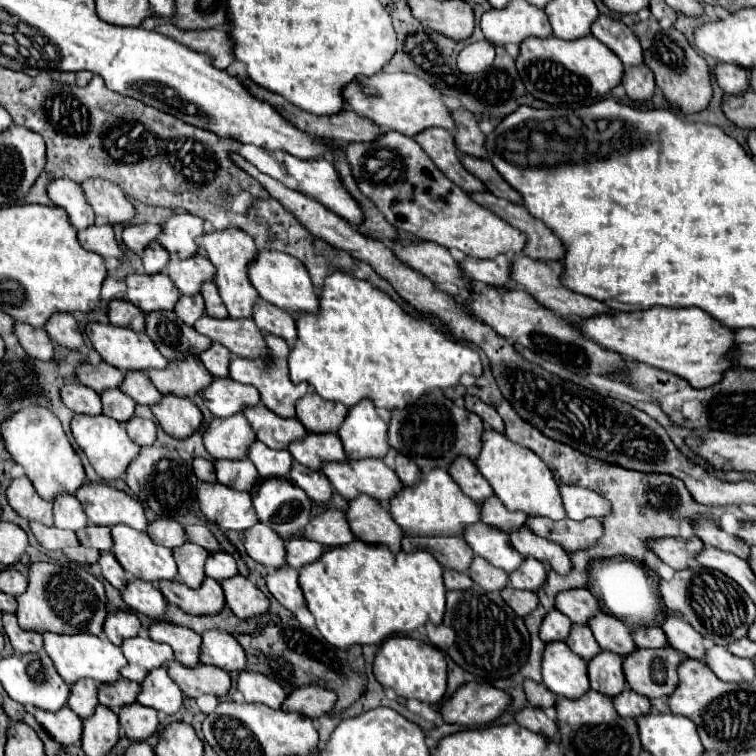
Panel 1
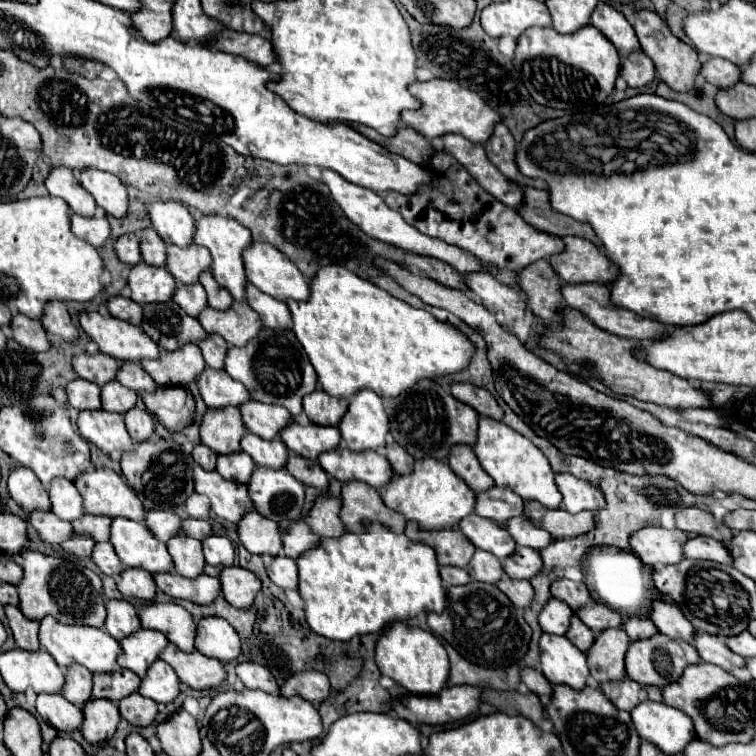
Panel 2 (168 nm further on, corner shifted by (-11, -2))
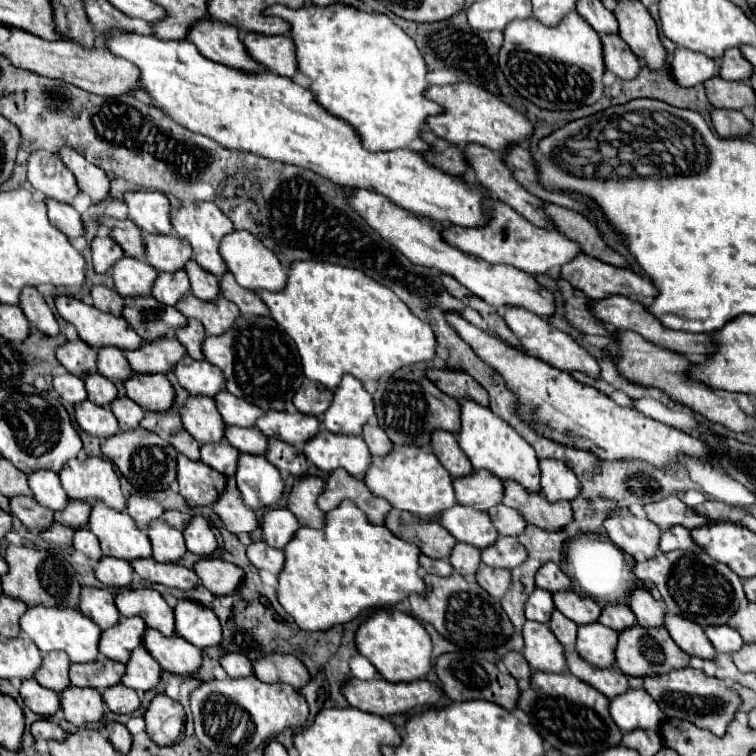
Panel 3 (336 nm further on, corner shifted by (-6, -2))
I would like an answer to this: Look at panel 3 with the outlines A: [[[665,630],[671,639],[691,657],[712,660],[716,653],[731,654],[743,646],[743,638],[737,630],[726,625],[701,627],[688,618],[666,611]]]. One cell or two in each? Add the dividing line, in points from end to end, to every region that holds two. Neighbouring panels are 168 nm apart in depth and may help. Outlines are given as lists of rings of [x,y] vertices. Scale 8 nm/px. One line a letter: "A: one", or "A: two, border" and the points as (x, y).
A: two, border (704, 627), (703, 632), (716, 652)

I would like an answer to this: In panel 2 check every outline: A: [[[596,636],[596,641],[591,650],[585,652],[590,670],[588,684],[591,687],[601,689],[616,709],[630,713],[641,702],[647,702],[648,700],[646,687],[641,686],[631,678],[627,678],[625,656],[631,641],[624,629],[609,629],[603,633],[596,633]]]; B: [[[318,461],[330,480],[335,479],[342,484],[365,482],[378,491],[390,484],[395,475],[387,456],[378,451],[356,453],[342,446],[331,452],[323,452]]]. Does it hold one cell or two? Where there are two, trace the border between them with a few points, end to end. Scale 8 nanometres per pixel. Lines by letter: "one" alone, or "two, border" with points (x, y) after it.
A: two, border (626, 677), (620, 681), (608, 681), (601, 688)
B: one

